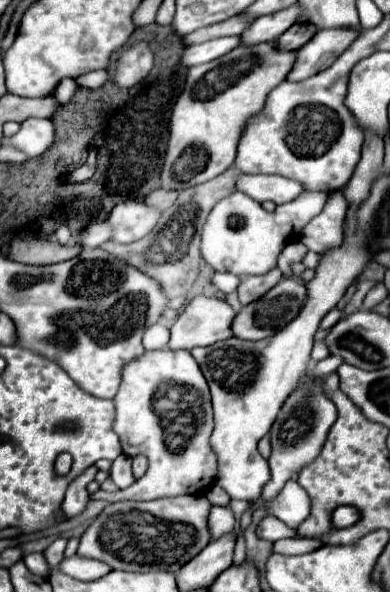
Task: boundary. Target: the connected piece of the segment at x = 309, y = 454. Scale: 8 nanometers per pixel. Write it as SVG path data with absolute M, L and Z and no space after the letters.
M305 374L299 386L285 400L277 420L271 426L271 432L269 432L271 436L271 456L269 456L271 480L265 486L261 500L275 498L285 486L285 482L293 478L293 474L299 474L305 466L309 466L319 456L325 444L327 432L335 420L337 420L337 408L331 402L331 398L323 392L323 380L317 380Z

